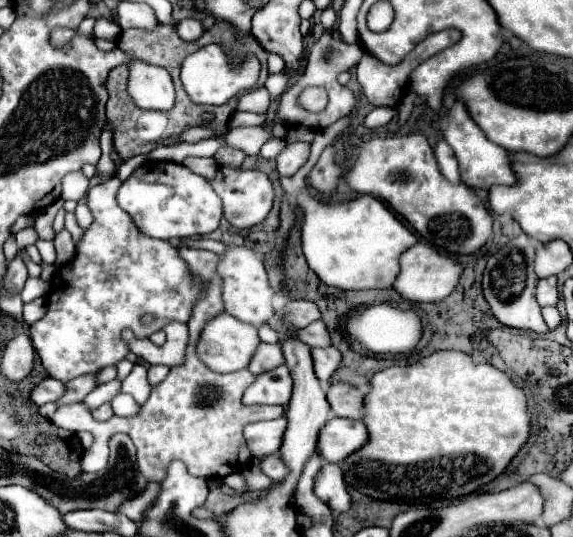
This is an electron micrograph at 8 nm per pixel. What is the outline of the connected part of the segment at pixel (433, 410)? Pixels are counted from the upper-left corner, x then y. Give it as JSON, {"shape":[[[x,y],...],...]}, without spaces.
{"shape":[[[435,351],[423,359],[419,359],[413,365],[393,365],[393,367],[385,367],[381,371],[377,371],[371,379],[371,391],[369,395],[365,395],[363,401],[363,423],[369,431],[369,441],[359,449],[353,451],[347,459],[343,459],[339,463],[345,483],[353,489],[357,489],[363,495],[369,495],[373,499],[381,499],[381,501],[393,501],[393,503],[407,503],[407,505],[423,505],[427,501],[435,501],[435,499],[449,499],[449,497],[459,497],[459,495],[467,495],[471,491],[477,491],[481,485],[493,481],[497,475],[501,475],[505,471],[505,467],[509,465],[509,461],[515,457],[515,453],[521,449],[521,445],[527,441],[529,437],[529,413],[527,413],[527,403],[525,403],[525,393],[521,387],[517,387],[517,383],[511,381],[509,375],[505,375],[503,371],[487,365],[487,363],[473,363],[469,355],[461,353],[461,351]]]}

